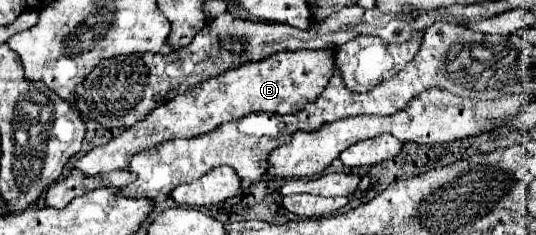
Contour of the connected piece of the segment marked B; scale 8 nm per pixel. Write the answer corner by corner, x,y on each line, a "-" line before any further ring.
295,50
295,52
277,52
265,60
243,64
239,68
227,70
215,78
205,80
199,88
193,88
175,100
169,100
157,106
143,122
137,122
133,128
125,130
121,136
113,138
105,146
93,148
89,154
75,162
75,168
87,176
105,174
113,170
125,170
131,158
139,152
153,150
159,144
173,138
195,138
207,132
213,132
221,124
239,120
251,112
271,112
271,114
293,114
303,110
309,102
315,102
335,68
335,50

